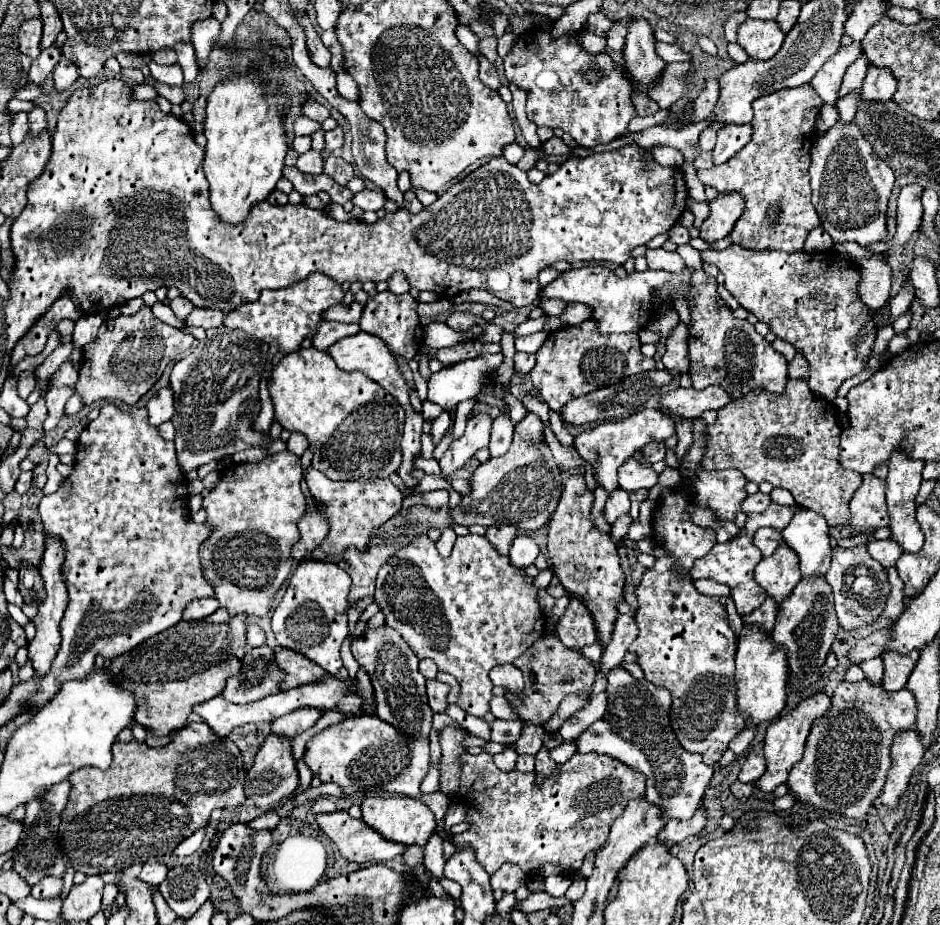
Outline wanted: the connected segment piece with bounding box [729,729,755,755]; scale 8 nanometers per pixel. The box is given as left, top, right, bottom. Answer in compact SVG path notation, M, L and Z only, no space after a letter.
M743 729L743 731L741 731L741 735L739 735L739 737L735 737L735 739L731 741L729 749L731 749L735 755L741 755L741 753L745 753L745 751L747 751L749 743L753 741L753 737L755 737L755 735L751 735L751 731L749 731L749 729Z

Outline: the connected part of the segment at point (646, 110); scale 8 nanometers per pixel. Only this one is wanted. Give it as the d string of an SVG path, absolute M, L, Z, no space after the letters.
M631 19L629 33L625 39L625 63L633 77L633 105L637 115L647 117L659 111L657 101L649 101L649 89L657 85L657 77L661 77L661 69L665 69L665 61L655 53L655 37L645 19Z

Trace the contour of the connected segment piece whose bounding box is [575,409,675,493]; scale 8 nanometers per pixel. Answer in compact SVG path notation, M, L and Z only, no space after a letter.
M645 409L645 411L639 411L639 413L635 413L623 421L605 421L593 429L583 431L581 435L575 437L575 447L581 453L581 457L587 459L595 467L599 483L611 493L613 489L619 487L617 485L619 465L623 461L627 461L633 455L633 451L641 449L645 443L649 443L653 439L661 441L661 439L669 439L671 435L675 435L673 421L657 409Z

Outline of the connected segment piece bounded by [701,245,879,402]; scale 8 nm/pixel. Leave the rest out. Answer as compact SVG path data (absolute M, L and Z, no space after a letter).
M731 245L723 251L707 249L701 251L703 261L713 263L725 275L725 289L751 311L759 321L771 325L773 333L781 339L795 345L799 353L809 361L809 389L825 401L833 401L837 397L839 387L845 379L861 373L871 357L875 337L879 325L871 309L859 297L859 281L861 269L857 263L841 259L835 251L823 253L781 253L781 251L755 251L755 249L741 249L741 245Z

